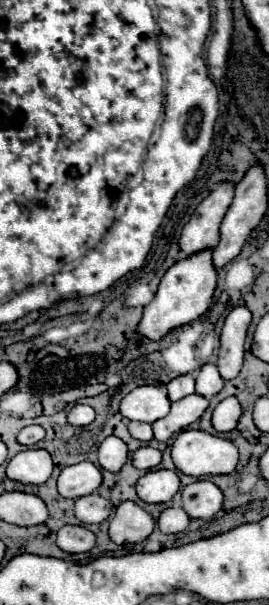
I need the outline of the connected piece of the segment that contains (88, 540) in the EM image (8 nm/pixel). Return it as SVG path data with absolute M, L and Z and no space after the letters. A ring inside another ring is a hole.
M64 525L58 531L58 547L66 553L86 553L94 547L94 533L80 525Z

